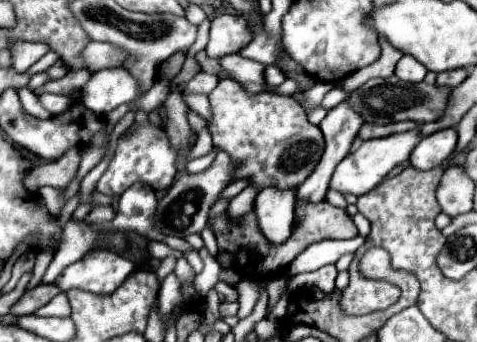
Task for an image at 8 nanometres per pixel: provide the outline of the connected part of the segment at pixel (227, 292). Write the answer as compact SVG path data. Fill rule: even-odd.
M219 281L215 285L215 289L221 302L235 302L238 300L236 288L234 286L230 286L224 281Z

